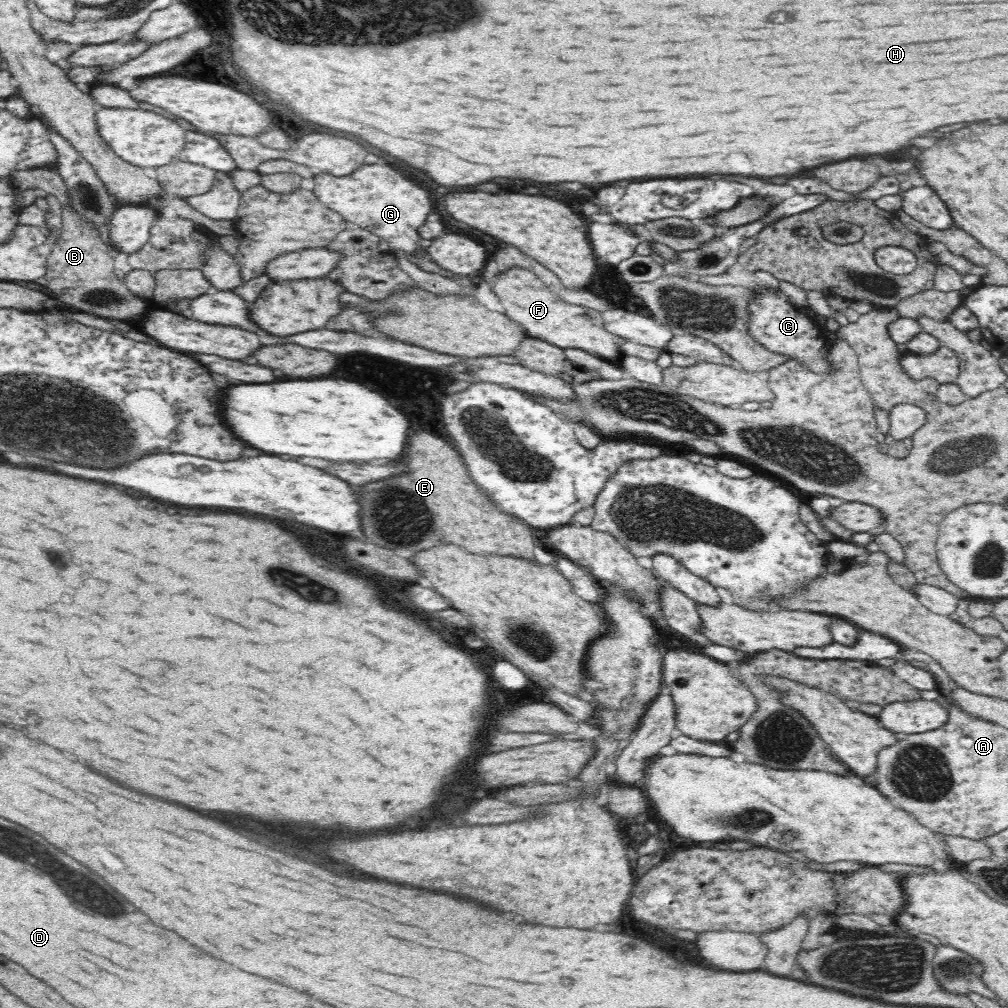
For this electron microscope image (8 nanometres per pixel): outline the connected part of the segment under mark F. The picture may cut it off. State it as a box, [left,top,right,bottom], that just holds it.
[491,267,624,360]

